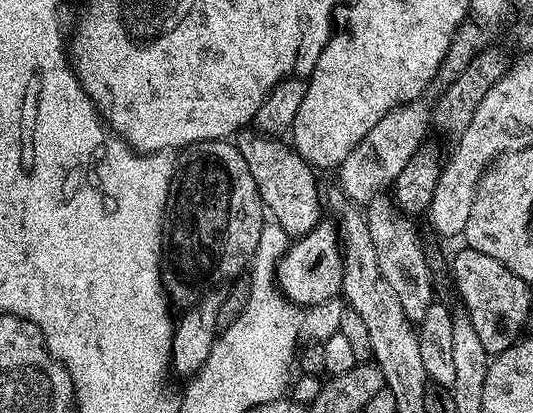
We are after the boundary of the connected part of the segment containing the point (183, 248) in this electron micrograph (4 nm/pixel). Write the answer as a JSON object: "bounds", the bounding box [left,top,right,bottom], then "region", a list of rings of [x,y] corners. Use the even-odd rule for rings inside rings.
{"bounds":[161,141,265,308],"region":[[[234,141],[194,142],[179,156],[175,162],[167,197],[167,213],[163,220],[161,277],[166,297],[174,305],[176,302],[182,308],[194,308],[212,288],[238,279],[242,275],[239,273],[250,267],[251,257],[257,252],[257,240],[261,240],[261,232],[265,229],[265,211],[253,172],[249,172],[249,164],[245,164],[245,156],[241,156]]]}

